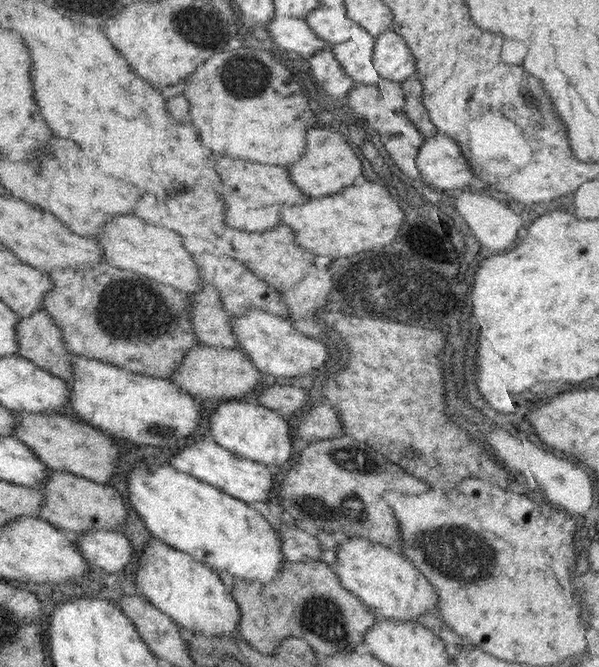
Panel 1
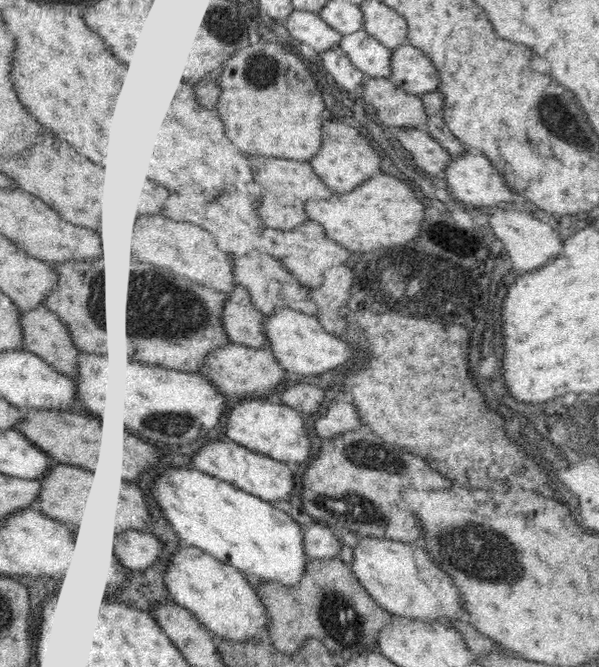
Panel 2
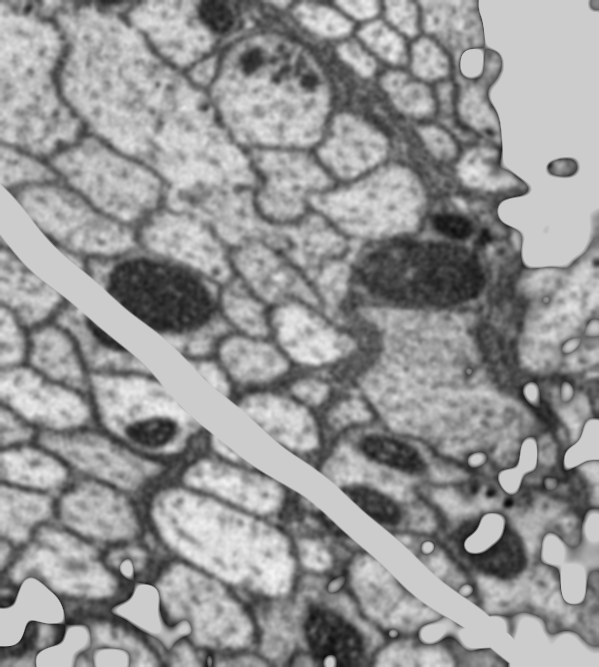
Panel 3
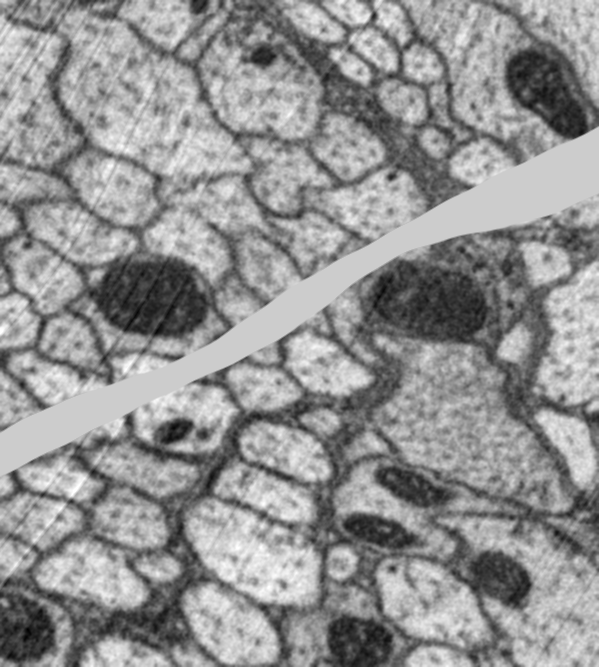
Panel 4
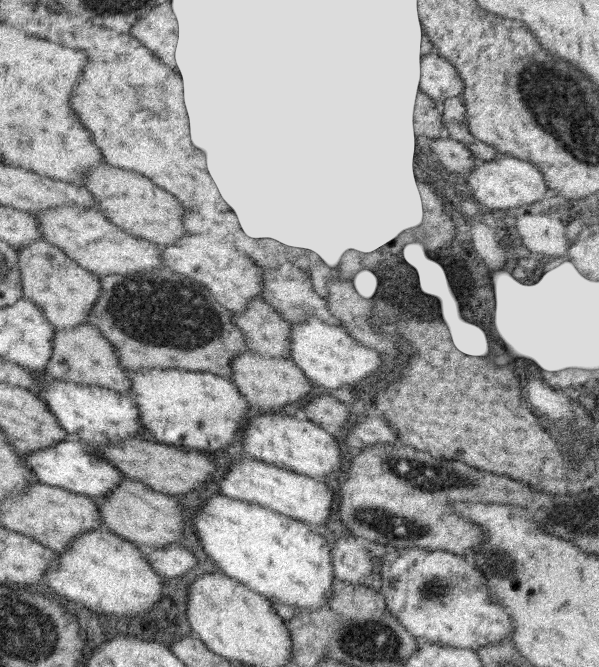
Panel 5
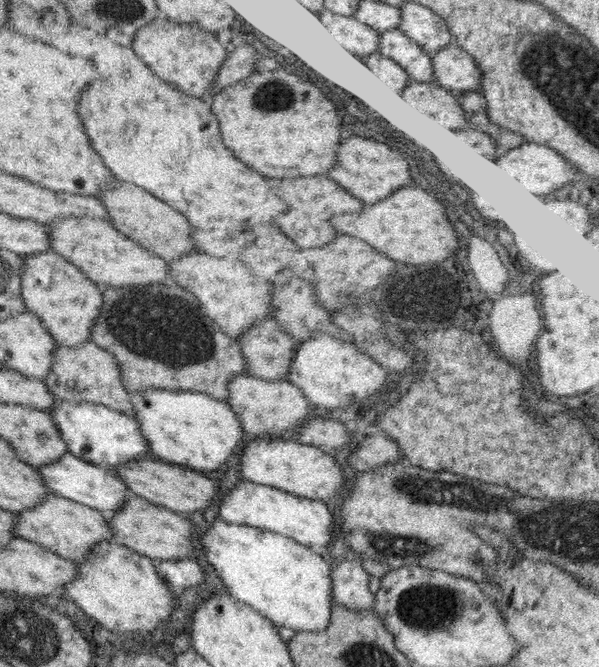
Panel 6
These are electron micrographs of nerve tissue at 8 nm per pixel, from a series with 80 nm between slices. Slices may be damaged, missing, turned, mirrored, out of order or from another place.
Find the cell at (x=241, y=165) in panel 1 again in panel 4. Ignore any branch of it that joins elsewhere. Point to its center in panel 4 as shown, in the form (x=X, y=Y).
(x=288, y=166)

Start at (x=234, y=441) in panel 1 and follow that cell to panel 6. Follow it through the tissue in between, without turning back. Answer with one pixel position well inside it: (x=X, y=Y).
(x=297, y=469)

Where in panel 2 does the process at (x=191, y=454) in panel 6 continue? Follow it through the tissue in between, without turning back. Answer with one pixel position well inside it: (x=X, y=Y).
(x=166, y=407)

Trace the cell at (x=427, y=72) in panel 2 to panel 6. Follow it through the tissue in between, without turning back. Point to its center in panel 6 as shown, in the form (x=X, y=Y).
(x=453, y=69)

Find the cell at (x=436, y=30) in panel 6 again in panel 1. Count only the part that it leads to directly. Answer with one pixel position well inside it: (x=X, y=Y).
(x=361, y=6)

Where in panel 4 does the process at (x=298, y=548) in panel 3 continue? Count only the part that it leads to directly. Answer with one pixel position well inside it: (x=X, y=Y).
(x=341, y=563)

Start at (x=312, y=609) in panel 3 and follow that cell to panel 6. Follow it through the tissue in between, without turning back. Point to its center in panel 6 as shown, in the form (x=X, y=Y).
(x=356, y=654)

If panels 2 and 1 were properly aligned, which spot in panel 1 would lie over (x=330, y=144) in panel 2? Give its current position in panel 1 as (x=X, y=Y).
(x=322, y=151)

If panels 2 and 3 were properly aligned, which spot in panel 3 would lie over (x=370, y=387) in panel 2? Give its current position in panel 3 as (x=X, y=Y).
(x=367, y=377)

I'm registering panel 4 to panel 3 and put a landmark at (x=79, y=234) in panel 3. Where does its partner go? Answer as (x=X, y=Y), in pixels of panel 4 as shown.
(x=67, y=243)

